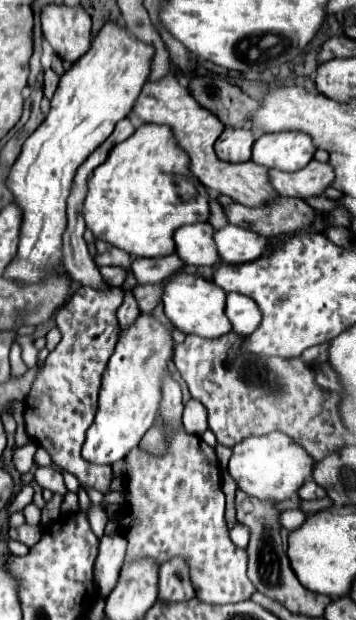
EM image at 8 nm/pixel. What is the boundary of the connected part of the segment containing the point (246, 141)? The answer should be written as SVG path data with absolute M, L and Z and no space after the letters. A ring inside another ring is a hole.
M226 128L220 138L216 140L216 154L220 160L228 162L246 162L252 156L252 144L254 144L252 130L236 130Z

